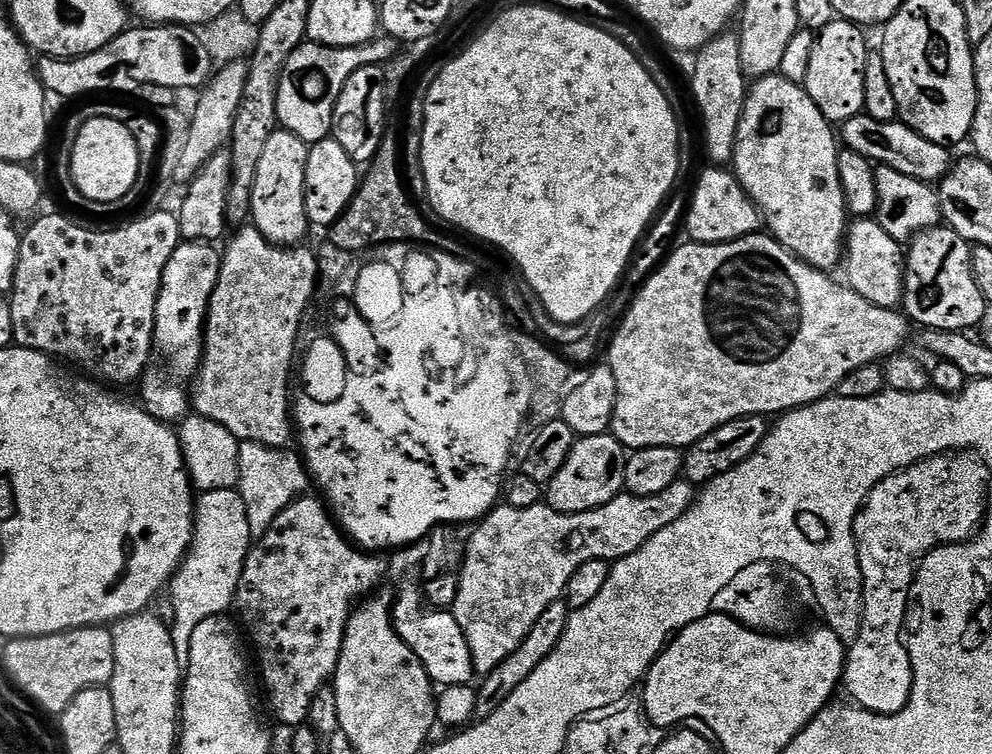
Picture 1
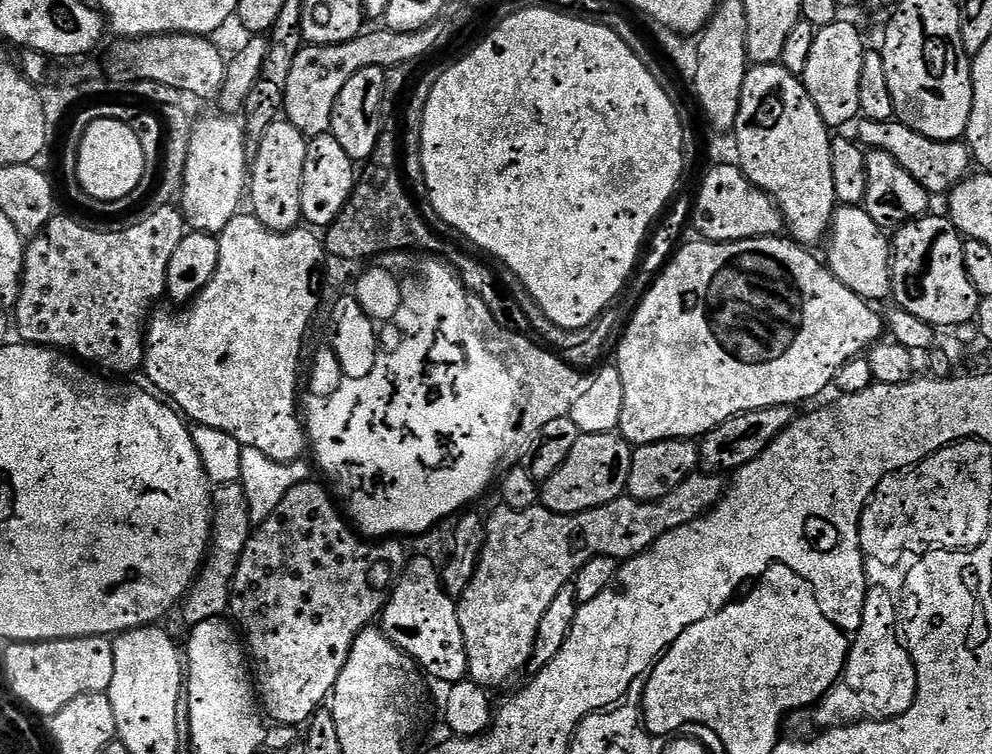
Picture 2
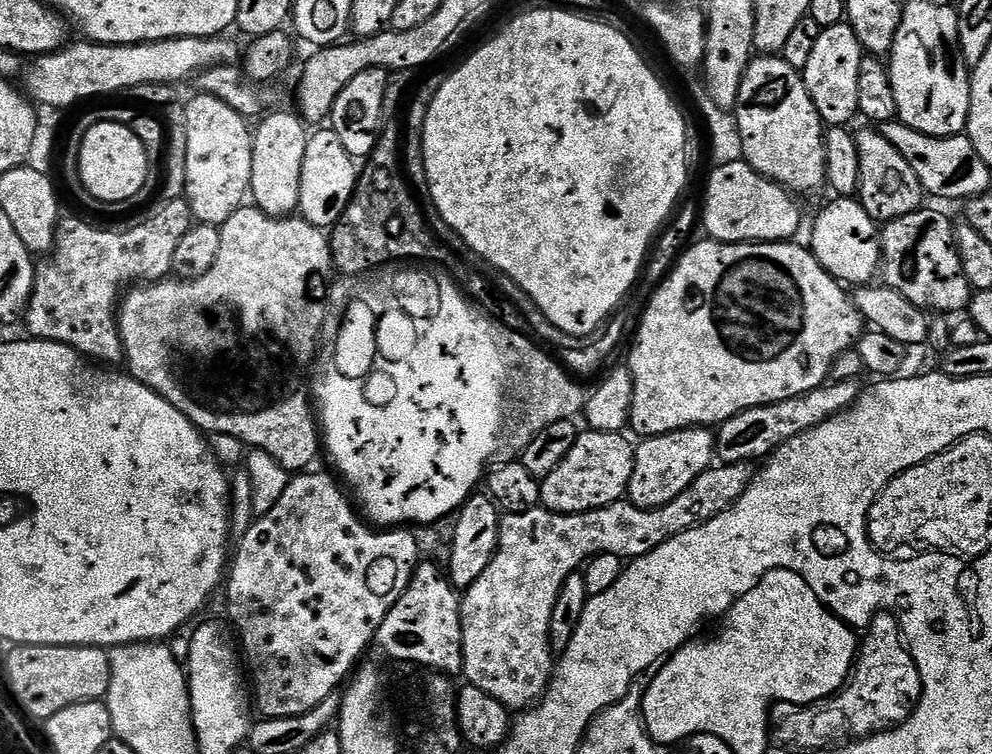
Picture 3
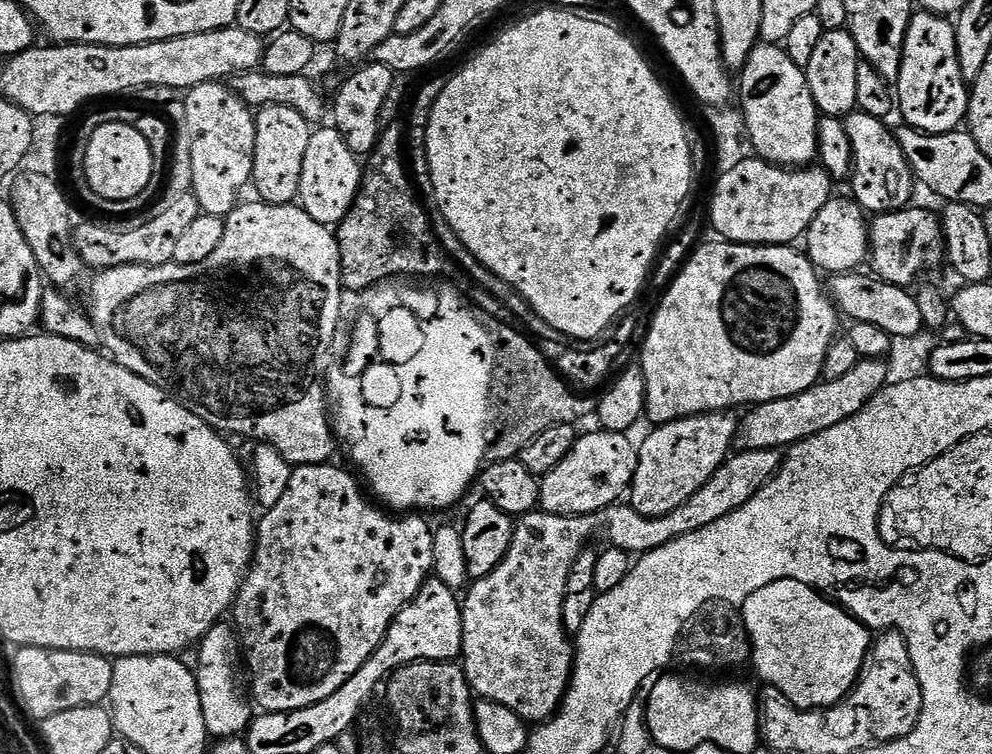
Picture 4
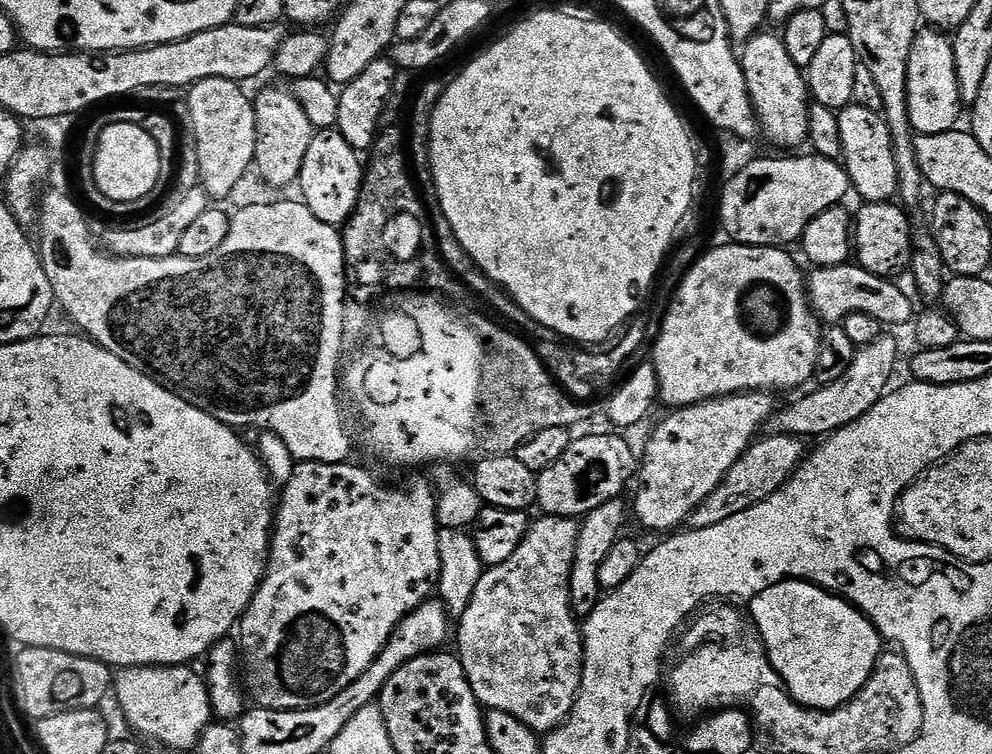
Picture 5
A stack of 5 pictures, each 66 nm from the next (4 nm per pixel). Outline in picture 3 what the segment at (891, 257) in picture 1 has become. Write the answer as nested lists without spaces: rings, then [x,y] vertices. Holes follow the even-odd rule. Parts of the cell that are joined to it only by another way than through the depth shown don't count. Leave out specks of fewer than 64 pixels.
[[[836,198],[816,216],[812,224],[812,244],[810,251],[816,255],[818,263],[835,280],[848,286],[871,285],[881,271],[880,234],[878,221],[870,218],[856,198]]]

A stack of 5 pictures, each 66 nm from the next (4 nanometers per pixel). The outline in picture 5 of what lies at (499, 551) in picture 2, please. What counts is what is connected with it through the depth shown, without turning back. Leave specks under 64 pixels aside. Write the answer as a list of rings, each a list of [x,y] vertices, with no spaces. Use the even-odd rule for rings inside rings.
[[[768,434],[757,439],[730,466],[726,478],[688,517],[686,524],[689,529],[705,528],[706,526],[718,526],[718,522],[726,522],[726,518],[734,518],[734,514],[742,514],[742,510],[750,510],[750,506],[758,506],[770,494],[778,491],[788,479],[796,473],[806,455],[805,441],[799,436],[782,436]],[[547,514],[539,517],[541,520],[533,519],[528,526],[528,532],[522,538],[518,550],[506,558],[498,566],[481,571],[478,586],[474,586],[474,594],[466,606],[466,610],[458,617],[460,629],[455,629],[454,644],[458,649],[458,655],[462,666],[466,670],[466,678],[474,690],[476,700],[485,709],[506,710],[506,714],[514,714],[518,722],[526,722],[538,734],[547,734],[553,732],[555,728],[563,724],[564,719],[572,713],[572,707],[576,701],[576,695],[580,693],[580,683],[582,682],[582,670],[584,669],[584,637],[582,635],[581,625],[578,623],[578,617],[572,612],[572,603],[570,602],[570,570],[574,566],[574,550],[578,542],[580,533],[579,523],[575,519],[566,516],[549,516]]]

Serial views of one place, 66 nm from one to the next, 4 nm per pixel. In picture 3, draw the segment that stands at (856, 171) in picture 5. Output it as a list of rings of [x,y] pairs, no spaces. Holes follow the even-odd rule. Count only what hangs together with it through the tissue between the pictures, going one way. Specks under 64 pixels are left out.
[[[878,130],[855,133],[858,142],[858,182],[860,205],[878,222],[887,222],[906,218],[906,214],[914,214],[925,207],[926,193],[922,182],[918,182],[918,174],[914,174],[912,164]]]

